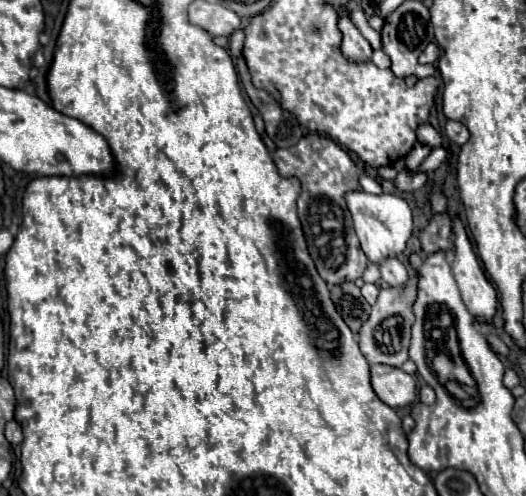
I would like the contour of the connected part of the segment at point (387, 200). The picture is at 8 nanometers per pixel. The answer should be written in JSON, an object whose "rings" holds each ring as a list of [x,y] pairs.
{"rings":[[[358,189],[358,191],[346,193],[346,205],[350,209],[354,229],[360,239],[360,247],[372,263],[378,263],[380,259],[386,259],[392,255],[400,255],[406,249],[406,241],[412,235],[412,211],[402,197],[390,195],[390,193],[372,195]]]}

